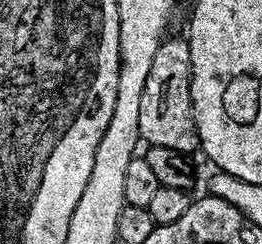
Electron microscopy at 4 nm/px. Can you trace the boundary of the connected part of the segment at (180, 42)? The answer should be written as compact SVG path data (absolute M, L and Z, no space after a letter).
M182 35L173 36L164 39L157 46L157 54L153 54L153 67L149 69L149 78L145 78L145 90L141 94L139 135L144 145L165 146L191 154L199 148L191 101L191 55L189 42Z

